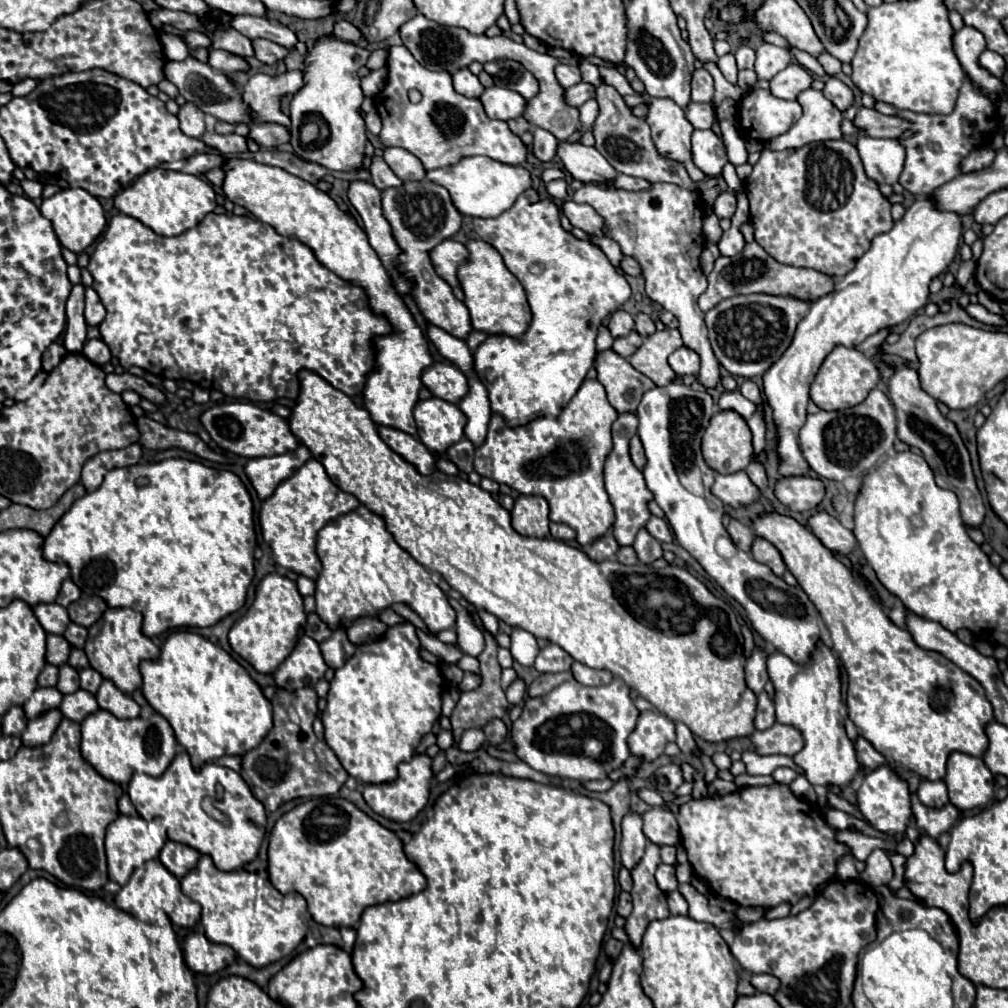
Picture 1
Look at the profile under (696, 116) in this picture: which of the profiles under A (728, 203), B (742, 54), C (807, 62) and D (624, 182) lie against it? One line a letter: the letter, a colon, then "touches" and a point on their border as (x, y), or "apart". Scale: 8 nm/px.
A: apart
B: apart
C: apart
D: apart

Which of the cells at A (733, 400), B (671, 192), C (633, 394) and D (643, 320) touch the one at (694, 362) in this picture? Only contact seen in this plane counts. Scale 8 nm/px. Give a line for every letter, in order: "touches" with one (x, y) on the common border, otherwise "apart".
A: apart
B: touches (698, 355)
C: apart
D: apart

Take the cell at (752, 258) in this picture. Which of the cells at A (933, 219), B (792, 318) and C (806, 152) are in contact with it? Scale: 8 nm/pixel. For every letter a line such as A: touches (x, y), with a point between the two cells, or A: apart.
A: touches (825, 295)
B: touches (759, 294)
C: touches (792, 265)

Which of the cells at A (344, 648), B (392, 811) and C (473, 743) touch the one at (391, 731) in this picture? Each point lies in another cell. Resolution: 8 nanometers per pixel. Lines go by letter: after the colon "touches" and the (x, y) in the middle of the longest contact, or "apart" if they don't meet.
A: touches (347, 659)
B: touches (393, 777)
C: apart

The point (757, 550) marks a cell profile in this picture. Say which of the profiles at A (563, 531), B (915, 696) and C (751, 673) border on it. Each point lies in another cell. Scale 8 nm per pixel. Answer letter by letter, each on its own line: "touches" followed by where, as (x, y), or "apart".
A: apart
B: touches (776, 549)
C: apart

